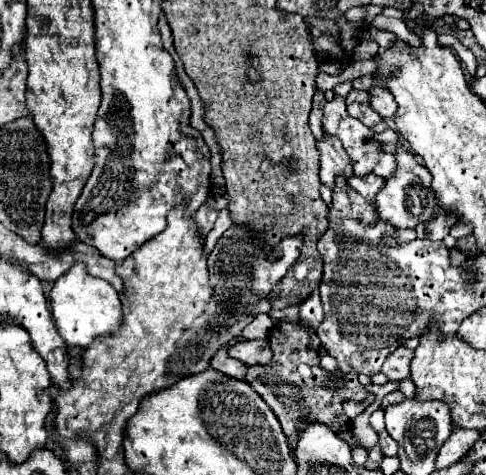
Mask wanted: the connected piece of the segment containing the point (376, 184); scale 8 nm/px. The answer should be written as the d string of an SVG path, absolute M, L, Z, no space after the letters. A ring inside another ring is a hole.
M367 174L367 176L363 176L363 178L351 176L347 182L349 182L351 188L355 188L355 190L357 190L363 198L367 198L369 202L375 202L375 200L373 200L375 194L383 188L383 178L379 178L379 176L375 176L375 174Z

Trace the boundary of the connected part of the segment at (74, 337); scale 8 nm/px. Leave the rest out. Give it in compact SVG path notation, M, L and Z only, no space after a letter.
M75 262L65 274L61 274L61 278L53 284L49 302L59 336L71 346L89 346L97 336L115 334L121 326L123 312L117 290L109 282L91 276L83 262Z

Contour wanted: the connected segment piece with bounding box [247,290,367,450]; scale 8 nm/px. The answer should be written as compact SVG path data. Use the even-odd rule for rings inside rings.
M315 290L303 304L301 304L301 324L281 322L271 328L269 332L269 346L273 350L273 358L265 366L251 366L247 372L249 384L259 392L259 396L267 402L267 406L273 410L277 420L283 426L283 432L287 436L287 442L291 450L295 450L299 440L299 430L307 422L321 422L329 426L339 438L343 438L351 446L359 446L359 442L351 434L351 420L343 412L343 402L365 402L367 390L357 380L355 372L349 372L345 376L335 376L333 386L335 390L327 388L327 378L331 380L331 374L325 372L319 364L319 338L315 330L323 320L323 308L319 300L319 292ZM263 380L271 380L273 384L267 384Z

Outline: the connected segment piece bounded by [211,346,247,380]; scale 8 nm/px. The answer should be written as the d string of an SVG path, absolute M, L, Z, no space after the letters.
M223 346L223 350L219 350L215 354L215 358L211 360L211 368L213 370L219 370L219 372L223 372L227 376L233 376L233 378L243 380L243 374L245 374L245 368L247 366L243 366L243 362L235 362L233 358L229 358L227 356L227 346Z

